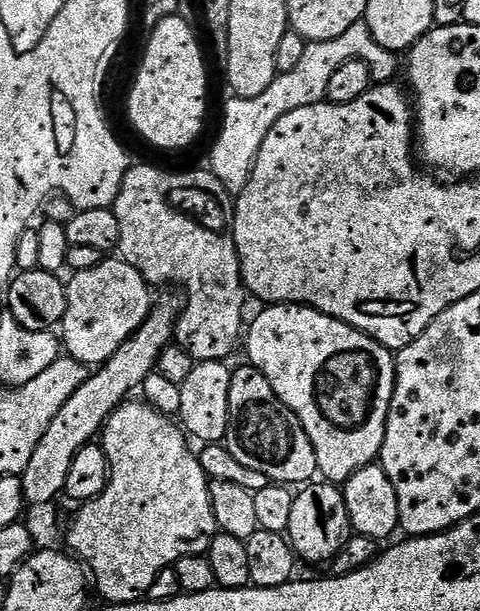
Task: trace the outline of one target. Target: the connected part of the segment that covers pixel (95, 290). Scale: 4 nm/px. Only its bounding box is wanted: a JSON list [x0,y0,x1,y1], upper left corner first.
[62,258,154,366]

